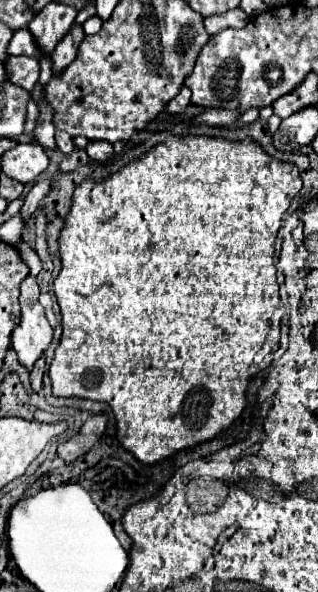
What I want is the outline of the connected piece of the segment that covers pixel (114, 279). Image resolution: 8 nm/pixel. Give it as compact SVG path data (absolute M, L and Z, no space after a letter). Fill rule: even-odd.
M170 134L166 142L156 144L138 160L120 168L120 172L100 182L86 178L82 184L78 184L72 196L70 212L66 214L64 226L58 236L62 270L54 280L54 292L60 304L64 332L50 366L54 396L78 396L108 402L116 416L118 438L122 446L144 464L156 464L176 450L196 446L228 428L246 406L244 392L248 380L270 364L272 352L278 348L280 342L280 320L284 316L284 310L276 282L274 242L282 222L282 214L290 208L290 202L300 192L300 188L302 180L298 168L290 162L280 162L272 158L256 140L228 140L204 134ZM266 342L268 360L254 360Z

